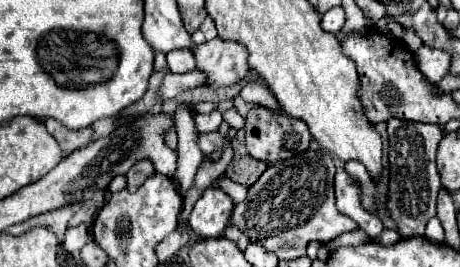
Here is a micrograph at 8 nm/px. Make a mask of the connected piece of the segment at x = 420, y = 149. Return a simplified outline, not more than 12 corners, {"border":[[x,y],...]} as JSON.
{"border":[[387,121],[389,203],[401,237],[425,233],[441,189],[441,127]]}

